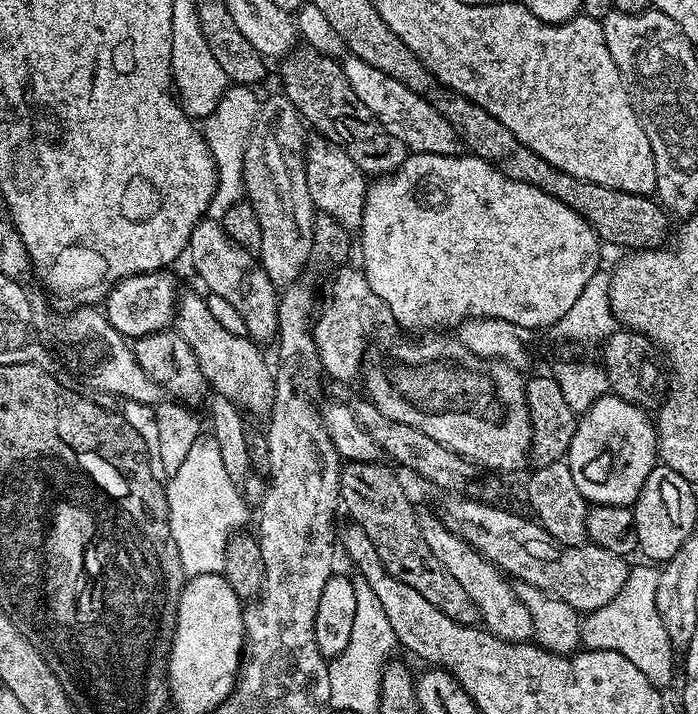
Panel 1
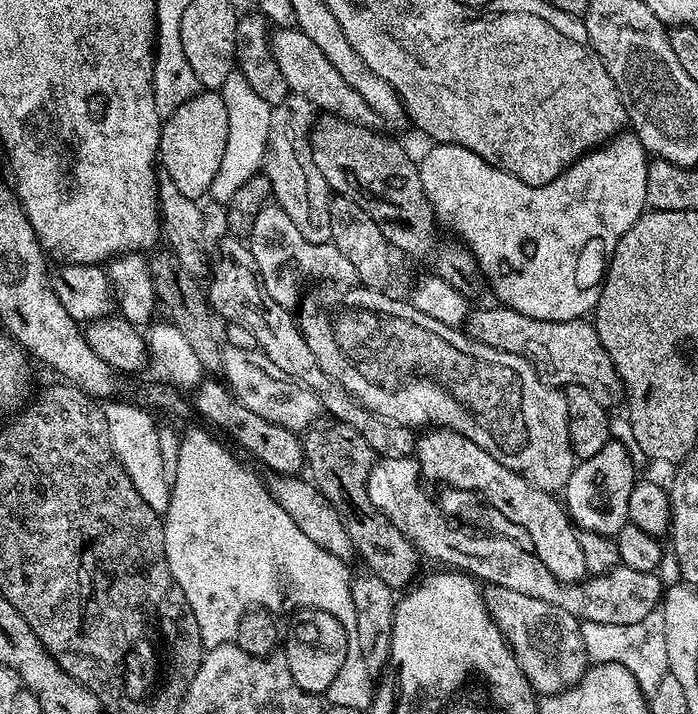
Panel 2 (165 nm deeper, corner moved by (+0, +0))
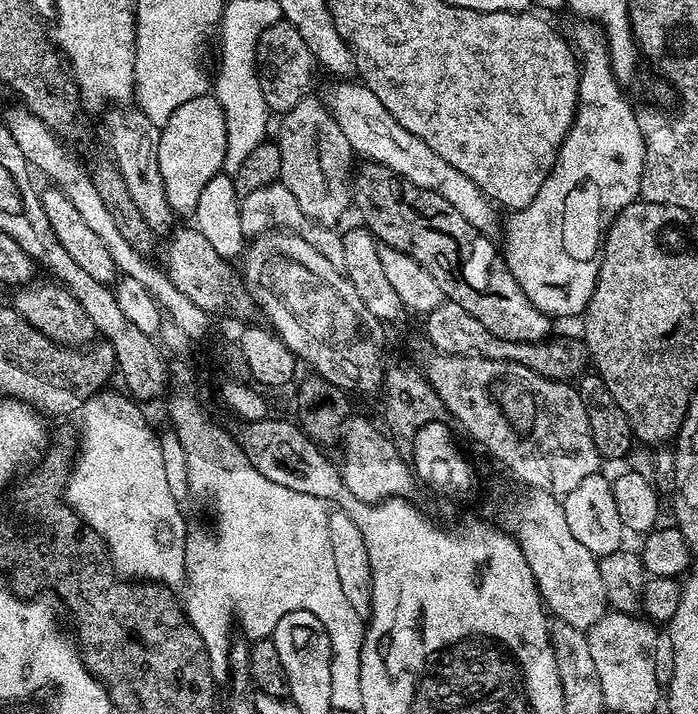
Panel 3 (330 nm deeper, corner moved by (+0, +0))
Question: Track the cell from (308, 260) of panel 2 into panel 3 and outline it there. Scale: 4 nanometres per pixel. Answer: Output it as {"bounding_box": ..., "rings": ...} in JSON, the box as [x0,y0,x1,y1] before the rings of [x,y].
{"bounding_box":[240,182,346,270],"rings":[[[282,182],[258,186],[258,190],[250,190],[250,194],[246,194],[241,199],[240,217],[245,237],[255,238],[277,230],[291,232],[293,236],[302,238],[302,242],[310,242],[310,246],[314,246],[314,250],[318,250],[318,254],[326,258],[329,269],[342,270],[346,266],[341,233],[335,227],[319,224],[306,214],[302,214],[302,206],[294,202],[294,194],[290,194],[290,190]]]}

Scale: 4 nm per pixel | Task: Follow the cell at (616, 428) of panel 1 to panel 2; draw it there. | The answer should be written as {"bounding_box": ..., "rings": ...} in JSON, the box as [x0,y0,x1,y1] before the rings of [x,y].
{"bounding_box":[562,438,638,538],"rings":[[[612,438],[598,450],[598,454],[580,460],[572,469],[562,500],[577,529],[612,538],[618,530],[622,530],[624,524],[629,523],[630,490],[634,490],[637,482],[638,475],[636,476],[636,468],[632,465],[631,454],[616,438]]]}

